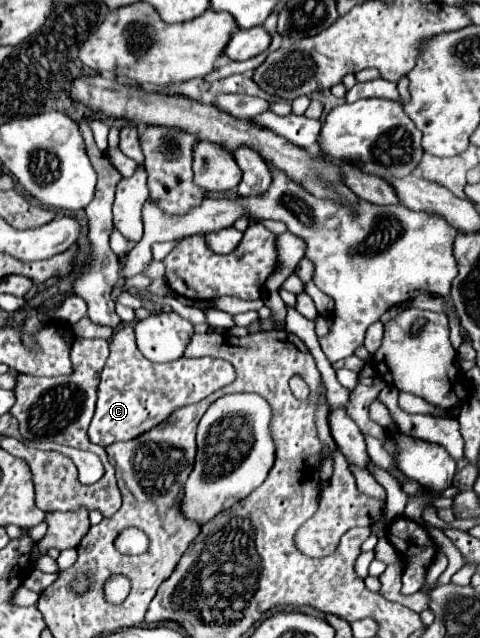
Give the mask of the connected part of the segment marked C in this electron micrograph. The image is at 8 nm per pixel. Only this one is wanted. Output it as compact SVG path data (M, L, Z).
M125 325L111 337L111 355L105 369L101 371L97 409L89 425L89 441L107 447L115 441L135 439L159 423L167 421L173 411L199 403L213 391L235 381L235 369L228 361L215 357L199 359L177 359L171 363L151 363L147 361L135 343L133 327Z

